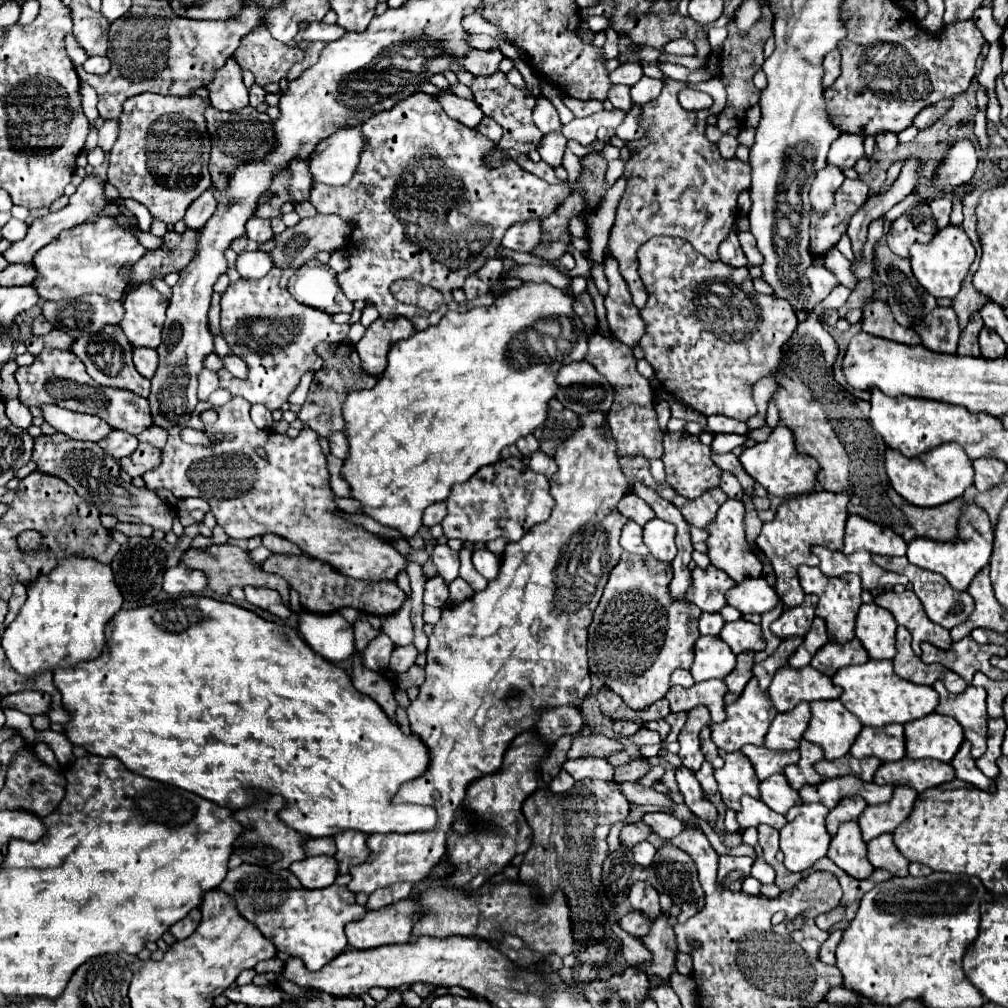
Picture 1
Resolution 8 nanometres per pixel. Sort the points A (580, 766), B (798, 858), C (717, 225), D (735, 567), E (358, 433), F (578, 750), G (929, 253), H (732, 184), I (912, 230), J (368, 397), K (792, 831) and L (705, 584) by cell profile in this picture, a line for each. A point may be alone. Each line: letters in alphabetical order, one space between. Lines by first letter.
A
B K
C H
D
E J
F
G
I
L

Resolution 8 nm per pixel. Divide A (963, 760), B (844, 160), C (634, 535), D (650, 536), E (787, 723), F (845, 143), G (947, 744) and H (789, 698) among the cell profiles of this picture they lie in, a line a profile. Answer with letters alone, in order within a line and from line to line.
A
B F
C
D
E
G
H

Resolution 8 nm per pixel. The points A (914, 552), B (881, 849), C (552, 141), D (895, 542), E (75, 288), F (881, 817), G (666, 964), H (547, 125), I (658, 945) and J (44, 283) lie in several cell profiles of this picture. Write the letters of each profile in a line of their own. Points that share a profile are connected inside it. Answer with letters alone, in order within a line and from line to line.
A
B
C
D
E J
F
G I
H

